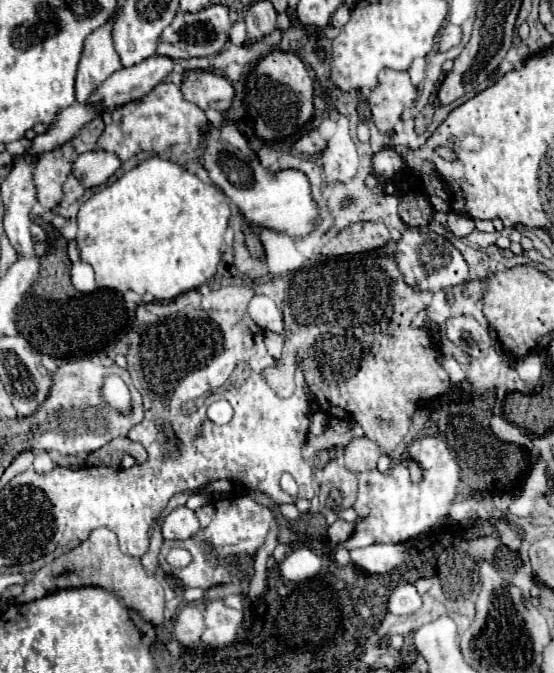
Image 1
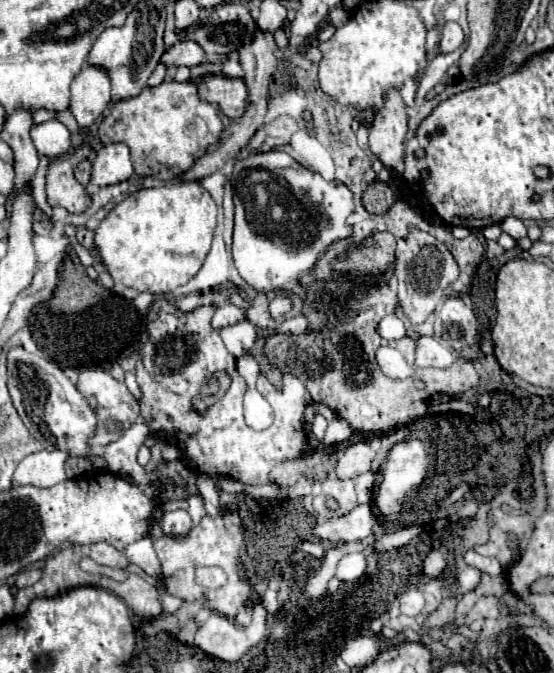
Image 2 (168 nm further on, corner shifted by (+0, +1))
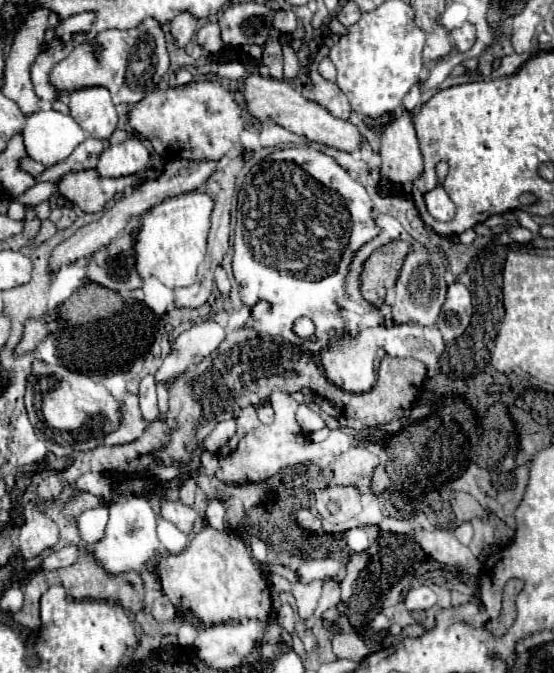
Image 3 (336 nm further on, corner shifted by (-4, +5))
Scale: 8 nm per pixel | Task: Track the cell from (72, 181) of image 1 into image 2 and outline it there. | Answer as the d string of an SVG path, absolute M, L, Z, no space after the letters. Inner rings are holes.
M90 160L80 162L78 168L74 170L74 176L76 176L76 180L78 180L82 186L86 186L86 184L90 182Z

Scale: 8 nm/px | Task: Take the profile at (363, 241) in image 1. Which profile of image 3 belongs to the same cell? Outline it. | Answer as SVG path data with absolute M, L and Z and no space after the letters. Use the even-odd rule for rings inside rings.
M396 240L382 246L366 260L362 272L362 294L370 304L384 304L386 292L396 284L402 262L410 250L410 244Z

